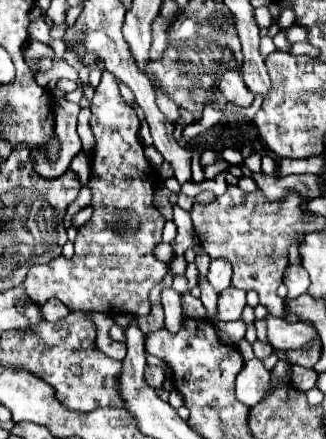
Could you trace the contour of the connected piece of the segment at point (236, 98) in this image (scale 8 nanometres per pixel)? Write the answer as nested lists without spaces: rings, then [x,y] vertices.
[[[227,70],[219,78],[219,92],[235,106],[247,108],[253,104],[253,94],[249,94],[249,88],[241,82],[241,74],[237,70]]]

